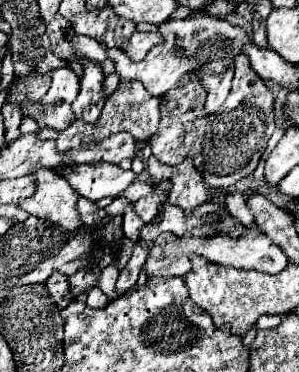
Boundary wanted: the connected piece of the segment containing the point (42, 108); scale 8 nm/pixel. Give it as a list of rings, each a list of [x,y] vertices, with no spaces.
[[[24,102],[22,114],[34,118],[40,128],[54,128],[54,130],[64,130],[76,120],[70,104],[66,104],[66,102],[62,102],[62,104]]]

